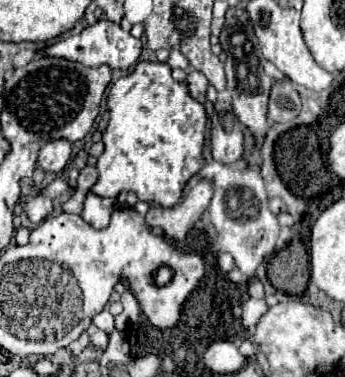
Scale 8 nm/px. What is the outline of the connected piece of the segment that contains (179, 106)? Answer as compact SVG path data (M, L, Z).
M149 60L111 86L107 106L111 118L103 132L105 150L97 158L99 178L91 190L111 198L129 190L143 202L177 204L185 184L205 166L205 106L189 94L187 82L173 80L169 64Z

